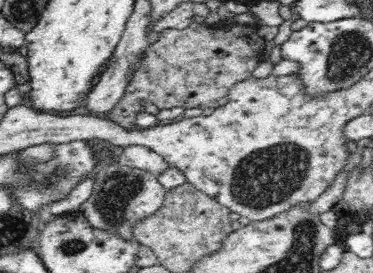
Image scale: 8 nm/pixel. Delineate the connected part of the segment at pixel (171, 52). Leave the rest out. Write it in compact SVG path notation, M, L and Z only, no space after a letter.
M192 21L186 28L164 29L159 39L151 44L139 62L134 77L126 87L124 96L106 112L106 116L116 125L128 130L139 130L137 116L143 110L142 102L150 102L159 110L180 106L186 108L216 108L227 103L229 90L240 80L253 76L255 68L264 60L264 41L257 33L257 25L237 23L231 30L218 25L198 24Z

